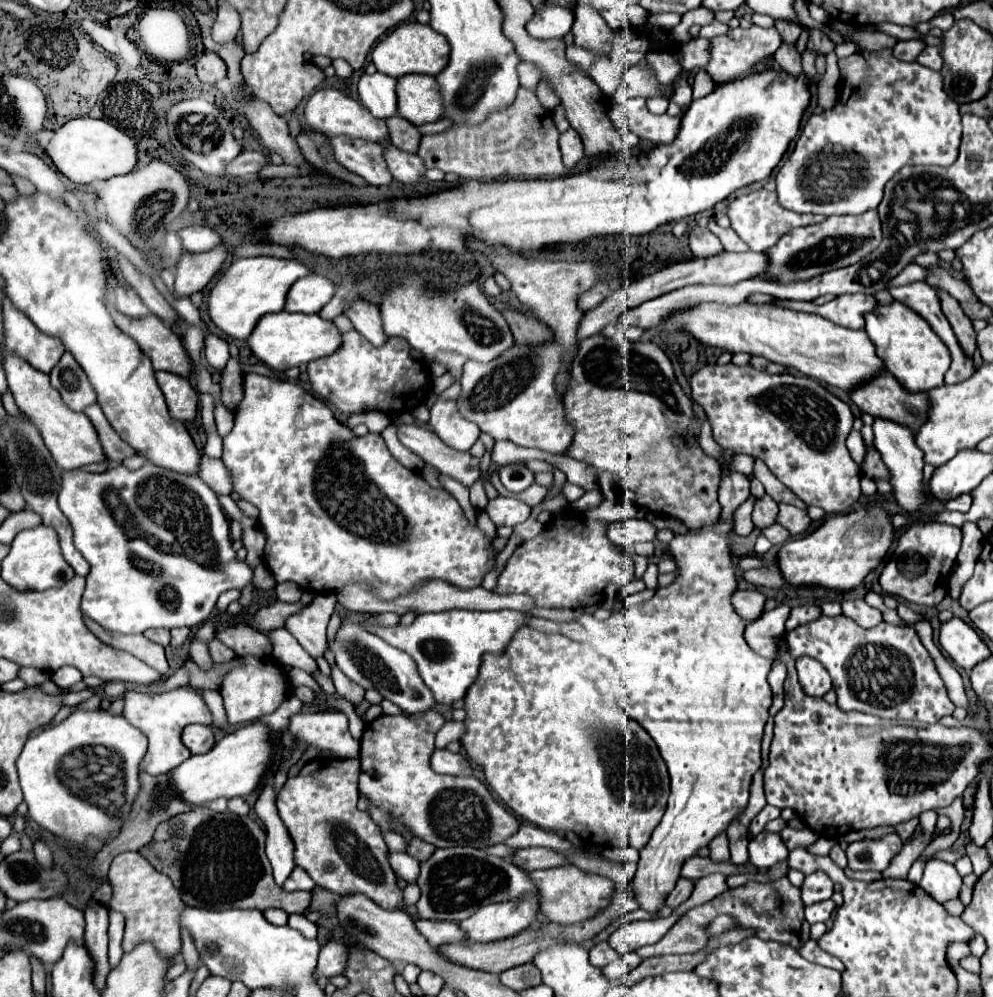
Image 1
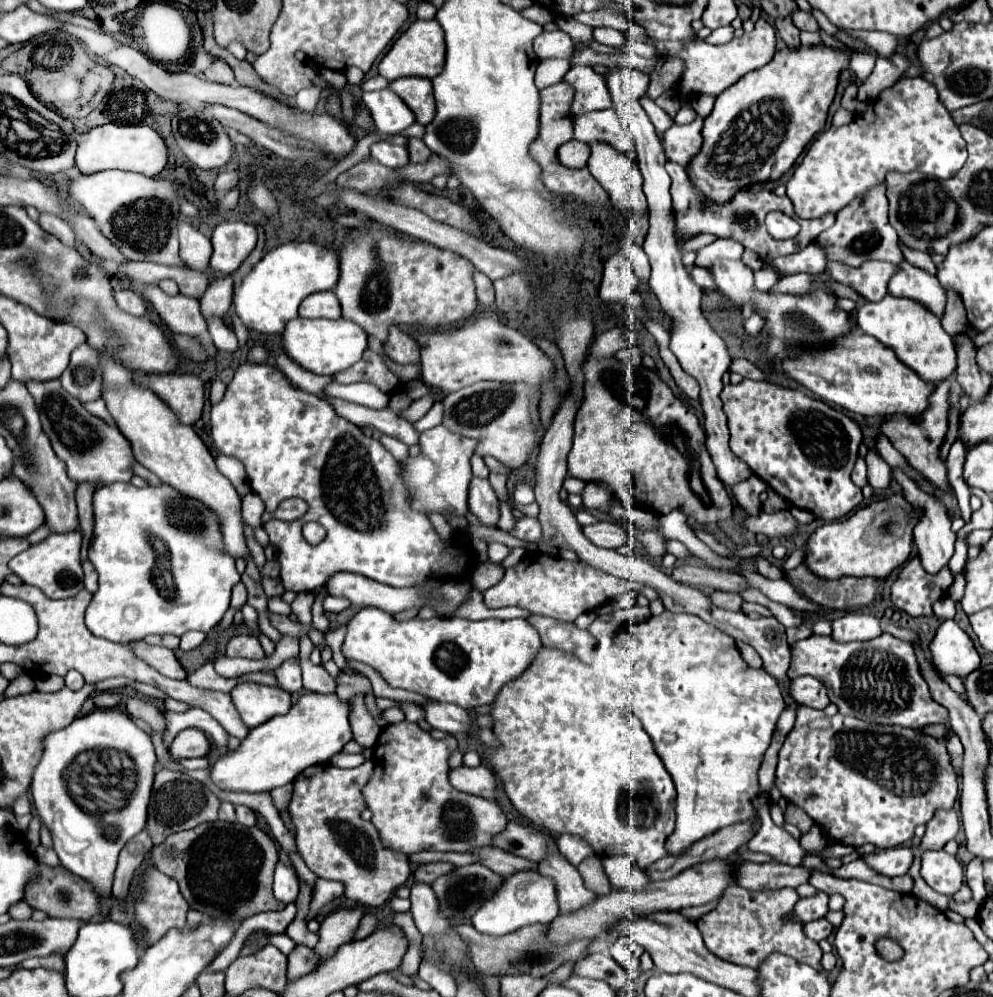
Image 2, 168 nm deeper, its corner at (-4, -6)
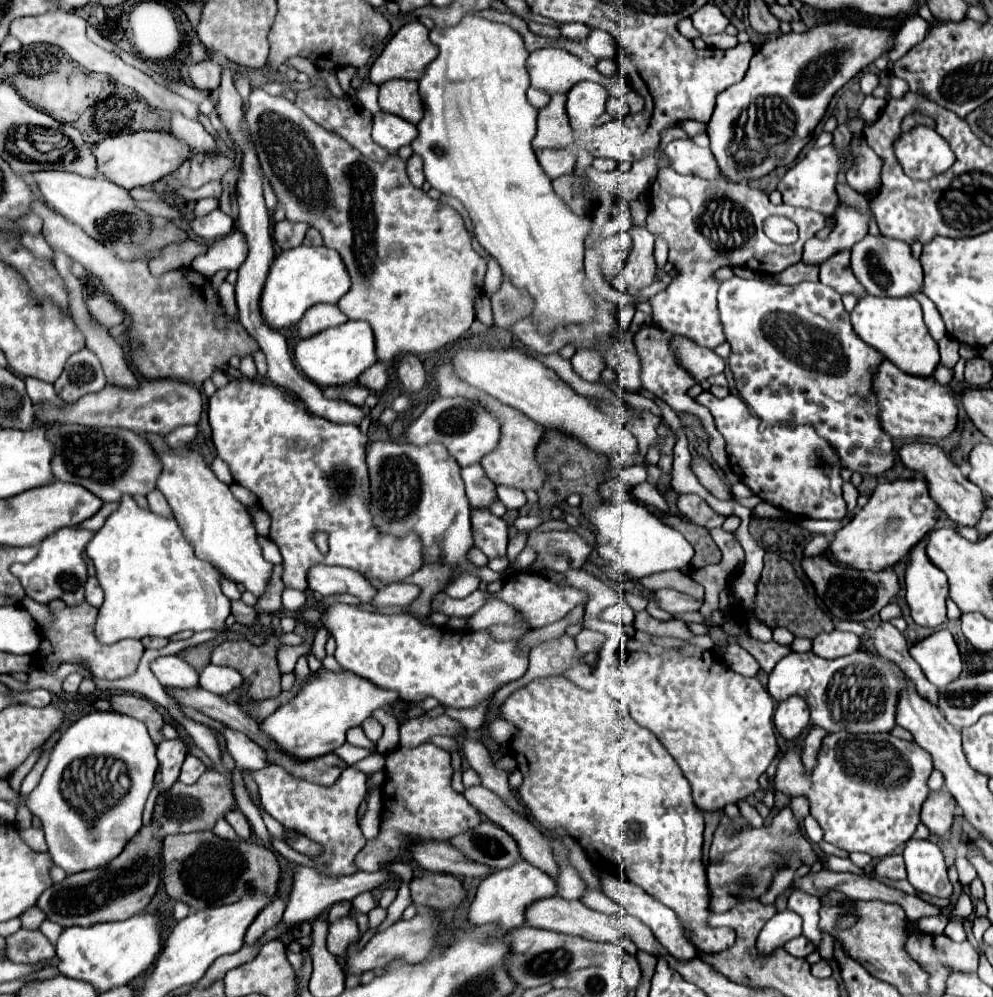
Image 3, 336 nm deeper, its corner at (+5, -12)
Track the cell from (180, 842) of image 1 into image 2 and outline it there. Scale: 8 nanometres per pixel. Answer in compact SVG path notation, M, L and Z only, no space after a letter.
M222 820L170 834L162 844L152 848L152 864L180 884L180 892L192 910L238 922L258 912L284 910L286 904L278 902L272 894L276 862L278 850L268 834L256 826Z

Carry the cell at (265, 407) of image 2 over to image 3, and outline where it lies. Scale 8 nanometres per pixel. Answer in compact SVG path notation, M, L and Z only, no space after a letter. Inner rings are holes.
M247 378L241 380L231 380L225 388L217 390L211 398L209 398L209 422L213 428L213 444L217 448L217 456L223 458L233 474L233 480L245 488L249 488L253 494L257 494L259 504L269 512L271 516L271 532L269 538L279 546L281 556L283 556L283 582L287 588L297 588L297 590L305 590L307 588L307 568L311 568L311 564L333 564L333 566L345 566L345 568L353 568L369 578L379 578L387 584L391 582L399 582L407 576L411 576L413 572L417 572L421 568L421 556L419 556L419 538L417 536L405 536L403 540L391 540L391 536L379 536L375 532L375 526L371 526L371 514L367 510L369 504L369 474L367 474L367 464L365 464L365 446L367 446L367 434L363 434L359 430L359 426L355 424L333 424L325 418L319 418L315 414L311 414L307 410L307 406L303 404L303 400L291 396L289 392L269 386L269 384L259 384L259 382L251 382ZM317 532L325 532L329 538L329 552L321 554L319 548L313 542L313 534Z

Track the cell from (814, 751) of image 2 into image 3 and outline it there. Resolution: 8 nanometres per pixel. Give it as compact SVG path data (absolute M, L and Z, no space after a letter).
M837 732L825 736L817 766L811 774L807 774L801 764L801 748L791 748L777 766L775 786L791 798L799 796L799 792L807 792L807 798L811 800L811 816L819 822L825 842L847 852L865 852L871 858L885 858L915 834L921 804L929 794L927 778L931 770L931 756L927 756L927 752L923 752L915 742L893 738L891 734Z

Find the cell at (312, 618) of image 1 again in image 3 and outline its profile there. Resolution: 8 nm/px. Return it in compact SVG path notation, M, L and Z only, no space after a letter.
M233 600L231 602L231 614L235 616L235 620L243 626L251 626L255 622L255 610L247 604L243 604L241 600Z

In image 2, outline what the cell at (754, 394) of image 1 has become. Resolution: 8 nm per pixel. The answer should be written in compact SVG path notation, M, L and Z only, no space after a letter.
M744 378L740 384L724 384L720 392L722 410L728 418L730 448L742 458L754 474L758 474L772 490L776 490L790 504L814 512L818 518L832 522L848 516L862 504L862 492L850 480L862 432L858 424L844 412L830 408L826 402L806 396L798 388L780 386L774 382L756 382Z

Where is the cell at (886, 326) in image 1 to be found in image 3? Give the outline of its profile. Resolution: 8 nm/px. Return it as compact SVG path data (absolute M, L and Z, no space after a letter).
M863 296L851 312L851 324L855 334L865 344L883 352L883 356L903 372L911 372L915 376L931 376L939 364L937 342L931 338L923 322L921 304L911 296L903 298Z

